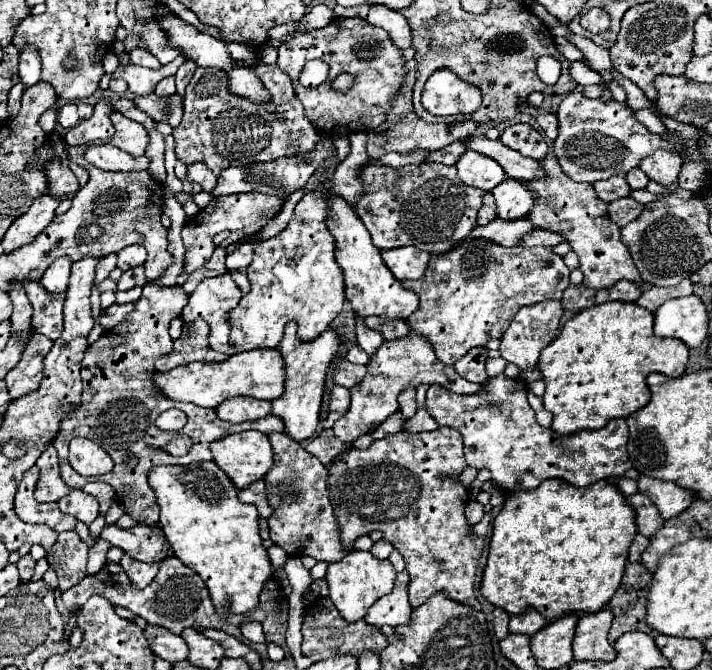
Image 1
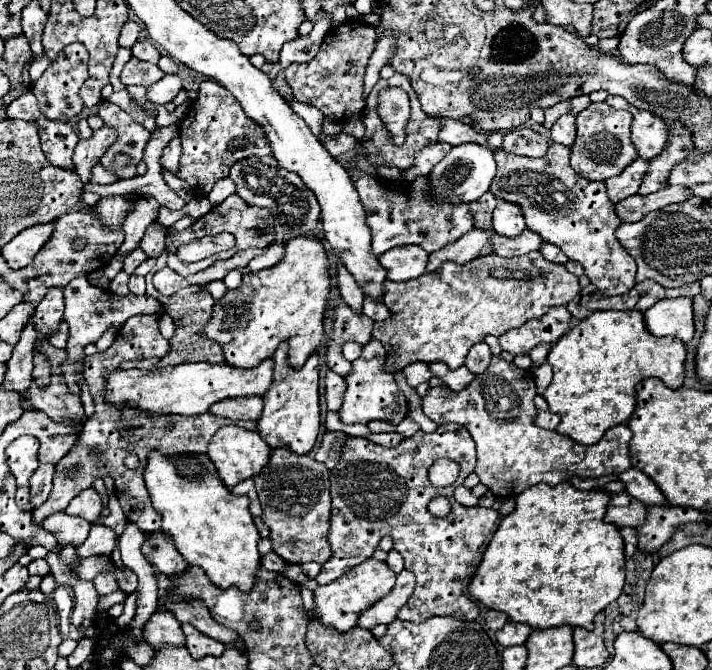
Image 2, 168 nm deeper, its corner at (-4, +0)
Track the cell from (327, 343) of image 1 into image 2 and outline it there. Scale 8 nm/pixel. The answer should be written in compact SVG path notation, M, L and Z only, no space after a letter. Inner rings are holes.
M288 342L280 344L274 358L274 380L272 386L266 390L264 398L264 412L258 418L258 434L268 442L272 450L276 448L290 448L294 454L308 454L320 430L320 408L318 408L318 356L312 354L302 368L290 368L288 364Z

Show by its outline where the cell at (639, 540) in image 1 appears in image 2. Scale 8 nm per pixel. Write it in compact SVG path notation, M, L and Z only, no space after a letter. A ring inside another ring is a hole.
M620 528L620 534L624 536L624 552L626 556L632 556L636 552L636 530L634 528Z

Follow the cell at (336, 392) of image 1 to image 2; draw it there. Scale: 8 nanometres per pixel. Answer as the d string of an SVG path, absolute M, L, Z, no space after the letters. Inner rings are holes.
M328 370L326 378L324 378L324 384L326 384L326 404L328 404L328 410L338 412L340 406L342 406L344 392L346 392L346 380L342 376L338 376L336 372Z

